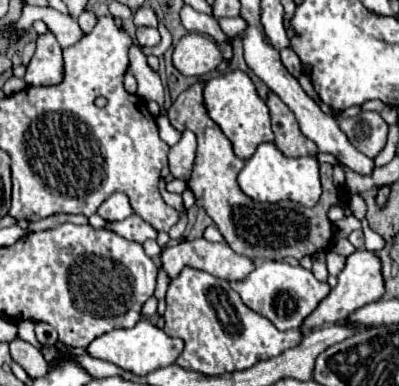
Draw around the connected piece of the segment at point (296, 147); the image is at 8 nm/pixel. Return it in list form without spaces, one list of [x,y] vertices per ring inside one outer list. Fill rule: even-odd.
[[[269,94],[267,106],[271,110],[273,118],[273,132],[275,132],[275,144],[279,150],[287,156],[307,156],[317,154],[317,146],[305,138],[299,130],[299,124],[295,122],[295,116],[287,108],[285,102],[279,102],[275,94]]]

